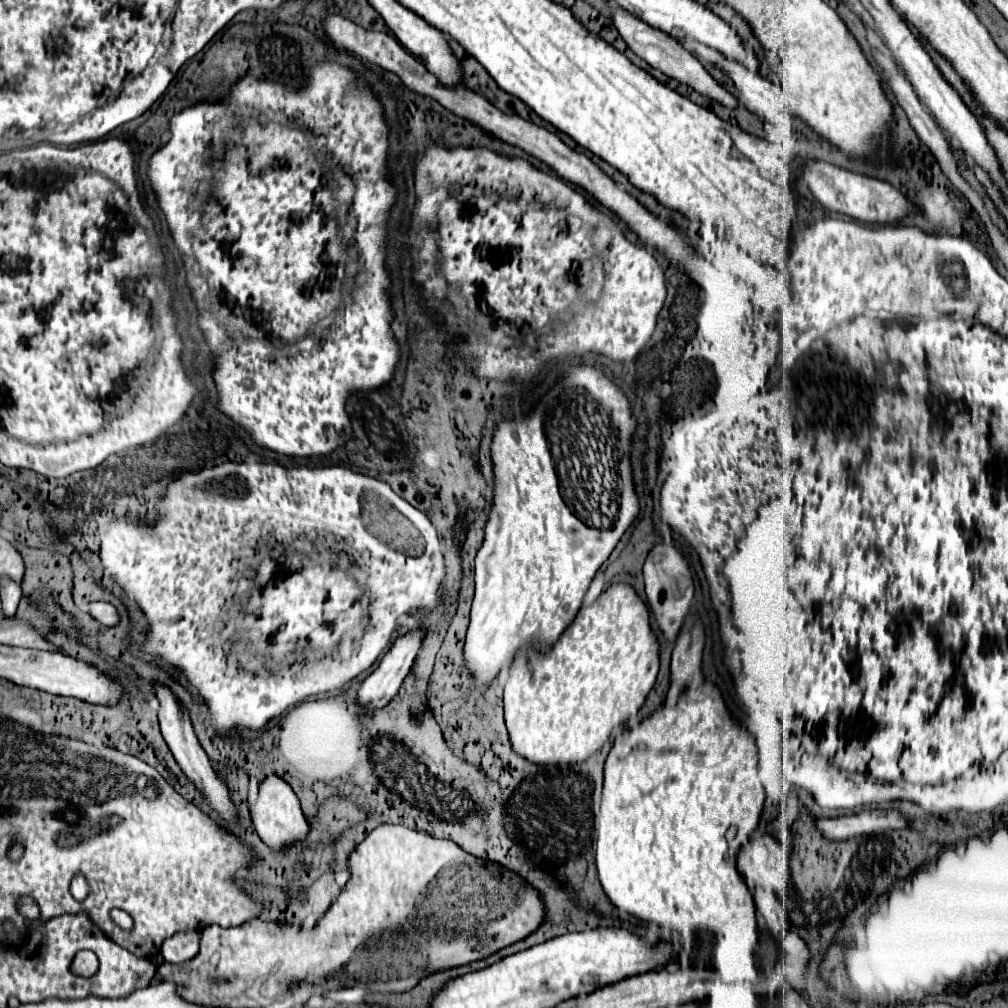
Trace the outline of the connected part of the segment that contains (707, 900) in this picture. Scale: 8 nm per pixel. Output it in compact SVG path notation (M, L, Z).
M704 681L698 689L684 689L678 695L678 703L674 707L668 707L666 703L662 703L652 715L646 715L636 727L632 729L624 729L608 757L606 757L606 767L604 767L604 795L602 795L602 825L604 825L604 841L602 841L602 853L596 853L596 865L598 865L598 875L600 875L600 883L606 891L606 895L610 897L610 901L642 919L642 921L652 921L658 923L660 927L670 927L676 939L682 939L684 935L690 933L702 933L702 935L728 935L732 931L742 931L746 935L758 935L756 933L756 919L754 919L754 909L750 909L750 901L752 901L752 893L748 891L744 877L738 873L736 867L736 855L738 849L744 845L744 839L750 837L750 833L756 829L758 819L760 819L760 811L762 811L762 803L764 803L764 789L758 781L758 747L756 747L756 739L752 733L748 733L736 719L732 719L720 691L716 685Z

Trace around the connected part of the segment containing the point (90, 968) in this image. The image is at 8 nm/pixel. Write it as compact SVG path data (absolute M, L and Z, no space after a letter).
M80 951L72 961L72 971L82 977L92 977L98 971L98 957L92 951Z

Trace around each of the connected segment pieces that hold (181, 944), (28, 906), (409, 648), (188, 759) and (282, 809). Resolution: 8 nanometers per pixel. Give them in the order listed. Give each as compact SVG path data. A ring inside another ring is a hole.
M180 931L168 937L162 943L161 954L165 962L180 964L192 959L198 953L200 945L200 931Z
M26 895L18 897L18 911L20 911L20 915L24 915L26 919L30 919L32 927L34 927L34 917L40 917L40 909L34 907L34 903L36 903L36 901L34 901L32 897L26 897Z
M414 629L398 635L392 641L392 647L384 653L378 667L364 679L358 695L360 703L364 703L368 709L378 709L386 705L394 695L398 695L402 679L408 675L424 635L424 629Z
M154 683L154 691L156 691L156 699L160 703L160 709L158 709L158 719L160 719L160 729L162 729L162 735L170 747L170 751L174 753L178 765L182 767L182 771L186 773L188 779L192 779L200 791L204 793L204 797L208 799L208 803L212 805L212 809L220 815L220 821L222 823L230 823L230 821L238 821L238 815L236 815L236 807L234 803L230 801L230 795L228 795L228 789L226 785L218 779L218 775L214 773L212 765L210 765L210 759L206 755L206 751L200 747L198 739L196 739L196 733L192 729L192 721L190 721L190 715L186 709L182 709L182 705L178 703L178 699L174 697L174 693L164 685L164 683Z
M266 775L266 779L258 785L258 799L250 807L250 815L260 839L274 849L282 849L294 841L302 841L308 835L308 823L300 809L298 797L292 787L278 775Z

